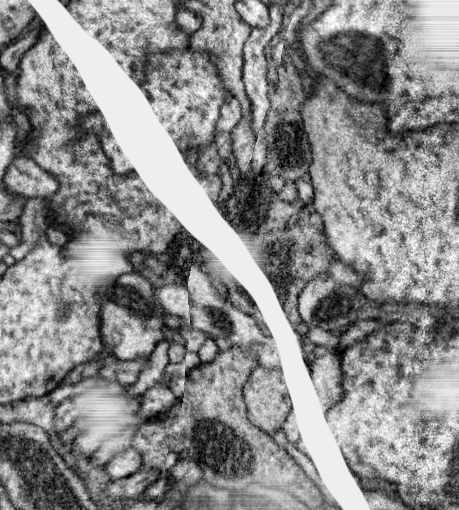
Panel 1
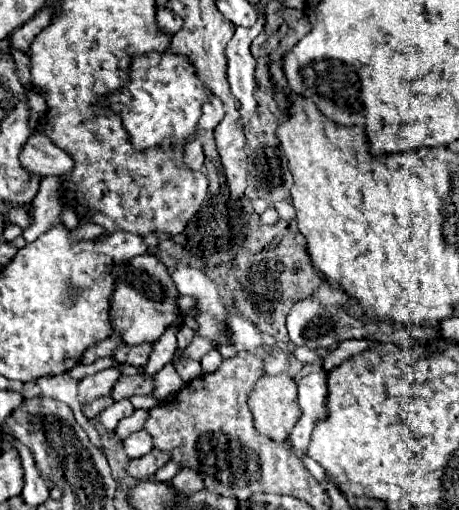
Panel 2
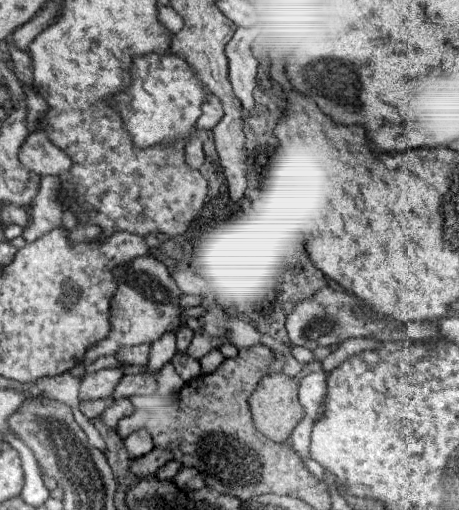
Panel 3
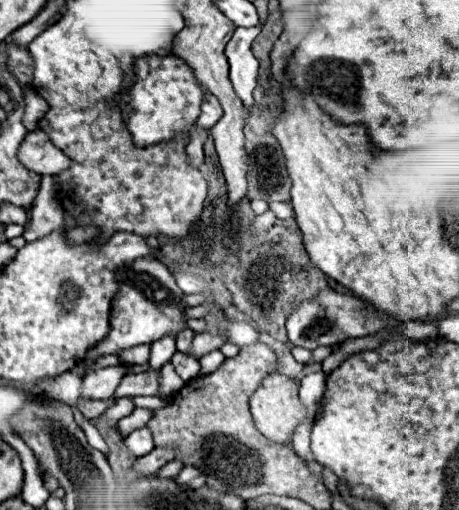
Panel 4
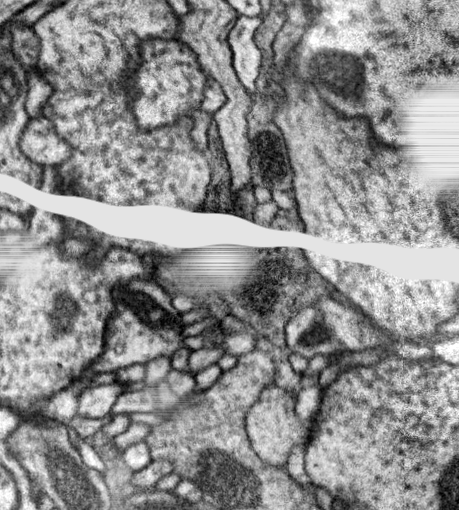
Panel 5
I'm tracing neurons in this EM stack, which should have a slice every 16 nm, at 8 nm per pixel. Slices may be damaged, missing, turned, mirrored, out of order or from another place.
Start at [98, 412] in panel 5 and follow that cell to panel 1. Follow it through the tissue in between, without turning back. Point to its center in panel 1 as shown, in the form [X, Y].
[66, 414]

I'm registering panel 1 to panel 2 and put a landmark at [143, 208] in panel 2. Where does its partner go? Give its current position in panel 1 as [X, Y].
[126, 229]

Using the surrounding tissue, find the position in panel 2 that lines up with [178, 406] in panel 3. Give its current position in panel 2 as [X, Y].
[178, 406]

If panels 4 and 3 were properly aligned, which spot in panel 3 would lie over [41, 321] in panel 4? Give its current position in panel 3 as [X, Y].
[41, 321]

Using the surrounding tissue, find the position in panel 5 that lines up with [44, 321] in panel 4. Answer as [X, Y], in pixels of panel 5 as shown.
[40, 337]

